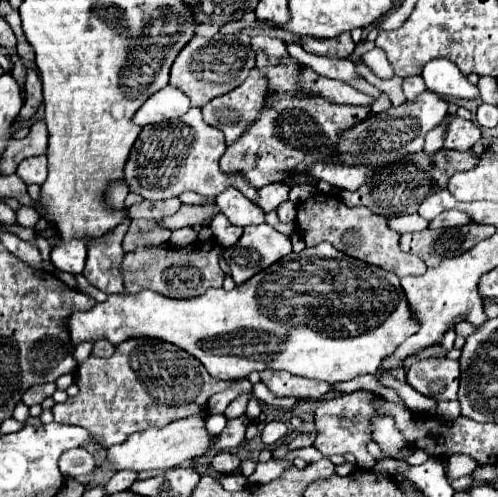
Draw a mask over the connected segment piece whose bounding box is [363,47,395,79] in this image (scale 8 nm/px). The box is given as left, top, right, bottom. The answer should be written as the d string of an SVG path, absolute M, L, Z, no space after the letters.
M375 47L375 49L371 49L369 53L365 53L363 55L363 61L365 61L365 65L379 77L379 79L391 79L395 73L393 73L393 67L389 65L389 61L387 61L387 55L379 49L379 47Z

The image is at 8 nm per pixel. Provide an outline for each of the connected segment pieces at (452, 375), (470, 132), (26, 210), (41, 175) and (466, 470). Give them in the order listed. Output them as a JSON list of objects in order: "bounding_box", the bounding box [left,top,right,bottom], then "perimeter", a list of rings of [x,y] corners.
[{"bounding_box":[407,357,459,401],"perimeter":[[[445,357],[417,361],[407,371],[407,383],[435,401],[453,401],[459,389],[459,363]]]},{"bounding_box":[445,117,481,151],"perimeter":[[[451,117],[447,139],[445,139],[445,149],[455,149],[455,151],[469,151],[477,141],[481,139],[481,131],[473,121],[465,121],[461,117]]]},{"bounding_box":[17,205,39,227],"perimeter":[[[21,205],[17,209],[17,223],[23,227],[35,227],[35,223],[39,221],[39,213],[31,207],[31,205]]]},{"bounding_box":[17,155,47,185],"perimeter":[[[37,155],[37,157],[27,157],[25,161],[21,161],[21,165],[17,167],[17,175],[27,183],[37,183],[43,185],[43,181],[47,179],[47,157],[45,155]]]},{"bounding_box":[447,455,477,481],"perimeter":[[[453,455],[453,457],[449,457],[449,475],[447,475],[447,479],[453,481],[457,477],[471,475],[475,467],[477,467],[477,461],[473,461],[469,455]]]}]

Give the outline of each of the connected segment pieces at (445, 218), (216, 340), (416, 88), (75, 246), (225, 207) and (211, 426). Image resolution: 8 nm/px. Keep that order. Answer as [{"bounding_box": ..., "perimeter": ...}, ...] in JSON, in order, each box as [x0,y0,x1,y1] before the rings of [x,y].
[{"bounding_box":[429,209,473,229],"perimeter":[[[447,209],[443,211],[439,217],[435,217],[429,227],[431,229],[437,229],[437,227],[459,227],[459,225],[469,225],[473,223],[473,219],[465,213],[465,211],[459,211],[459,209]]]},{"bounding_box":[67,243,419,383],"perimeter":[[[321,243],[317,247],[307,247],[301,253],[289,253],[289,257],[283,257],[281,261],[273,263],[269,269],[265,269],[259,275],[251,277],[249,281],[237,285],[233,291],[209,289],[205,295],[195,297],[195,299],[167,299],[167,297],[163,297],[163,295],[159,295],[155,291],[147,291],[147,289],[137,293],[137,295],[109,295],[105,303],[97,303],[91,311],[73,313],[73,317],[67,319],[67,327],[69,327],[69,333],[71,333],[73,345],[79,345],[81,341],[97,341],[97,339],[109,339],[113,345],[117,345],[117,343],[121,343],[125,339],[131,339],[131,337],[155,337],[155,339],[173,343],[173,345],[181,347],[183,351],[191,353],[195,359],[199,359],[205,365],[205,369],[209,371],[211,377],[223,379],[223,381],[243,379],[251,371],[285,369],[285,371],[289,371],[293,375],[299,375],[299,377],[337,383],[337,381],[351,381],[351,379],[355,379],[359,375],[367,375],[367,373],[375,375],[381,361],[385,357],[389,357],[409,335],[413,335],[419,329],[419,321],[413,317],[409,301],[407,301],[407,297],[403,293],[403,287],[399,285],[399,277],[395,273],[389,273],[389,271],[385,271],[385,269],[381,269],[377,265],[369,265],[365,261],[353,259],[353,257],[337,251],[331,243]]]},{"bounding_box":[403,77,427,101],"perimeter":[[[407,77],[405,81],[403,81],[403,91],[405,91],[405,97],[407,97],[407,101],[413,101],[415,97],[419,97],[423,91],[425,91],[427,87],[425,87],[425,83],[423,83],[423,77]]]},{"bounding_box":[51,239,87,275],"perimeter":[[[73,239],[51,251],[51,263],[59,271],[67,271],[73,275],[79,275],[83,271],[85,257],[87,257],[87,245],[81,239]]]},{"bounding_box":[217,187,265,227],"perimeter":[[[229,187],[221,195],[217,195],[217,205],[221,213],[227,215],[227,219],[237,225],[237,227],[247,227],[247,225],[259,225],[265,221],[265,213],[261,207],[251,203],[247,197],[237,193],[237,189]]]},{"bounding_box":[205,415,227,433],"perimeter":[[[211,415],[211,417],[205,421],[205,425],[207,425],[207,431],[211,431],[211,433],[221,433],[221,431],[225,429],[225,425],[227,425],[227,419],[225,419],[225,415]]]}]

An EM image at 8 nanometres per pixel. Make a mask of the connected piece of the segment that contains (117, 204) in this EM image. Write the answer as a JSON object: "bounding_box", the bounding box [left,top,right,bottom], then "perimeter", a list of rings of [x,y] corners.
{"bounding_box":[107,181,129,209],"perimeter":[[[121,181],[119,183],[113,183],[111,189],[109,189],[109,193],[107,193],[107,203],[111,207],[115,207],[115,209],[123,209],[125,207],[123,201],[125,201],[127,193],[129,193],[129,189],[127,189],[125,183],[121,183]]]}

